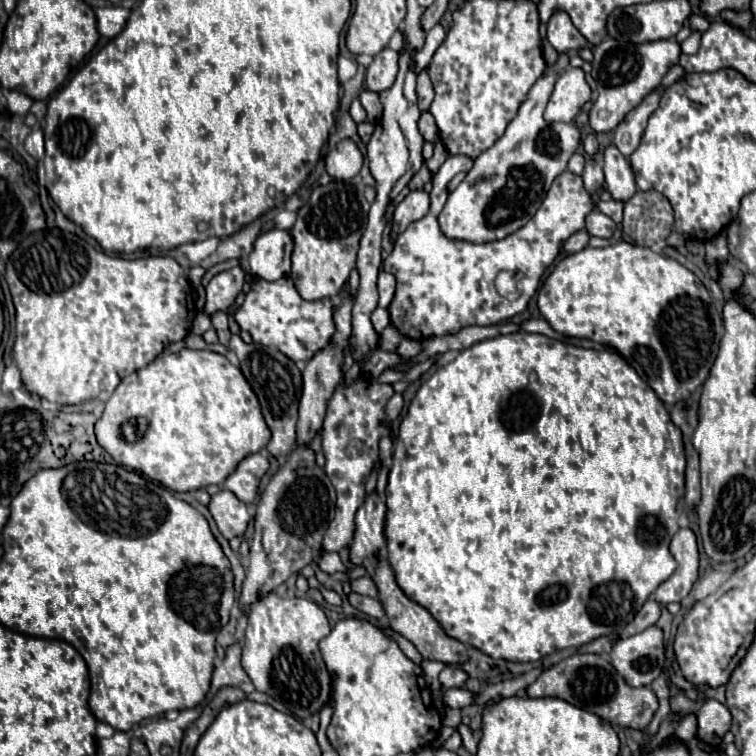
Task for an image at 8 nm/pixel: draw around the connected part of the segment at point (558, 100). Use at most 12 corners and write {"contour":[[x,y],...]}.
{"contour":[[567,68],[547,104],[547,122],[571,122],[591,98],[581,68]]}

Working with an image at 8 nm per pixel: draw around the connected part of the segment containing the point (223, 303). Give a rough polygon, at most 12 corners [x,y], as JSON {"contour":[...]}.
{"contour":[[239,266],[213,276],[201,312],[233,306],[245,272]]}

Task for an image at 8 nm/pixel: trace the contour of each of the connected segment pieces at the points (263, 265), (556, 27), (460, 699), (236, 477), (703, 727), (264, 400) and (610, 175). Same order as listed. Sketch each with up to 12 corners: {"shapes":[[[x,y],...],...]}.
{"shapes":[[[273,228],[251,252],[251,272],[279,280],[291,272],[293,236]],[[563,10],[547,22],[547,38],[557,52],[595,46]],[[465,688],[445,690],[445,704],[465,708],[475,702],[477,694]],[[251,454],[223,482],[241,502],[253,502],[269,460]],[[717,700],[701,706],[697,736],[719,746],[731,712]],[[275,346],[229,348],[259,398],[271,456],[289,456],[301,370]],[[613,144],[605,146],[603,172],[613,200],[635,194],[631,164]]]}

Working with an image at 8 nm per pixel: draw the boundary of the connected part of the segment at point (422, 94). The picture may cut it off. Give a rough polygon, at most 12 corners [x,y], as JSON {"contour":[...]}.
{"contour":[[427,68],[417,74],[419,108],[429,110],[433,84]]}

